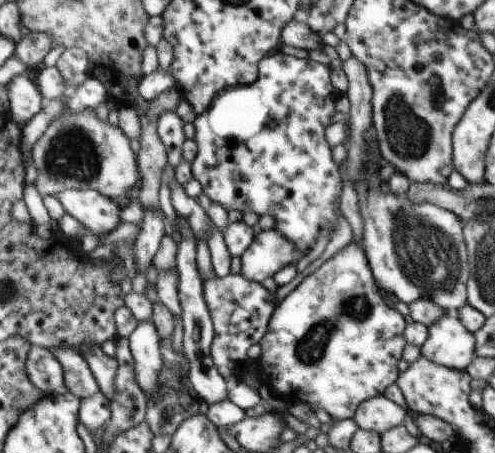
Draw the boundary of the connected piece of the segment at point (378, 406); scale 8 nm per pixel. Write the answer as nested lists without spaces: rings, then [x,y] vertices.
[[[383,394],[361,402],[352,419],[359,429],[383,434],[403,425],[407,412],[406,408],[397,406]]]

